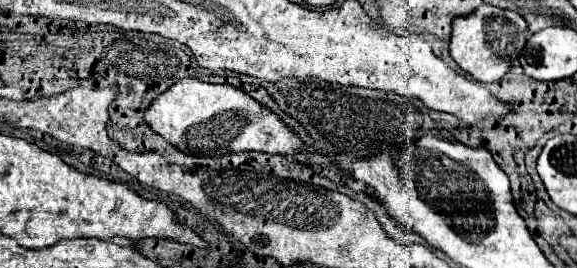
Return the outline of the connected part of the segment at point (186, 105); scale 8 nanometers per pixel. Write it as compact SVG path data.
M181 79L161 93L153 105L149 105L145 111L145 121L171 145L195 157L223 157L239 151L265 151L299 159L307 153L303 139L291 127L287 127L271 109L233 85Z

